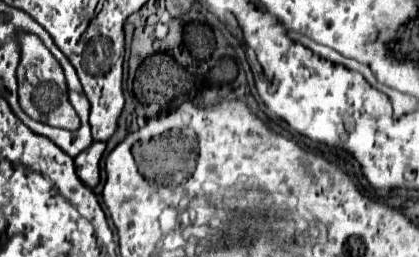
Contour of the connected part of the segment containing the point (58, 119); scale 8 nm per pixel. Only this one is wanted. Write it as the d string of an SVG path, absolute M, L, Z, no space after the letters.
M33 34L21 36L21 62L17 68L17 78L19 78L19 104L27 116L31 116L37 122L65 130L77 130L81 126L77 112L69 104L61 66L57 66L53 54Z

